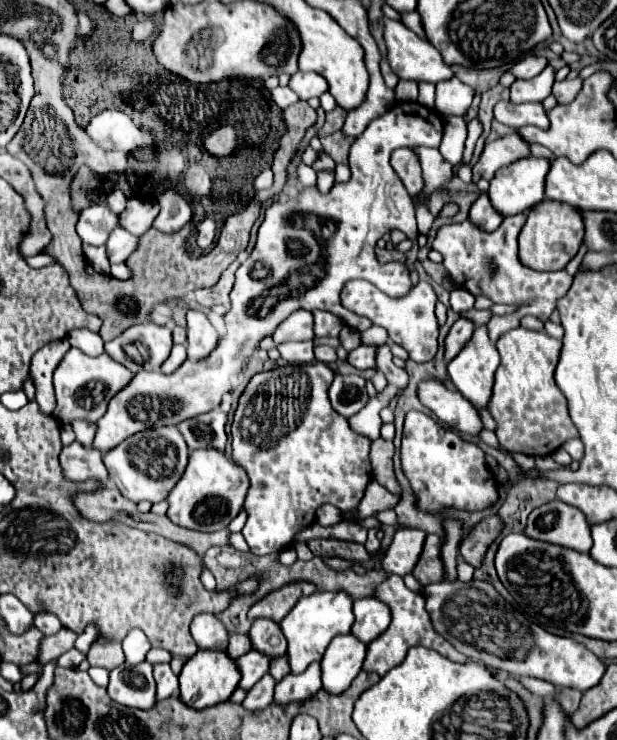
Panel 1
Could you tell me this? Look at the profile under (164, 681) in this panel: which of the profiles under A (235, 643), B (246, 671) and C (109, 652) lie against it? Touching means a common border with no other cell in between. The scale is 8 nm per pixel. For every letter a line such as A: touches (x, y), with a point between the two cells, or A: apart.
A: apart
B: apart
C: apart

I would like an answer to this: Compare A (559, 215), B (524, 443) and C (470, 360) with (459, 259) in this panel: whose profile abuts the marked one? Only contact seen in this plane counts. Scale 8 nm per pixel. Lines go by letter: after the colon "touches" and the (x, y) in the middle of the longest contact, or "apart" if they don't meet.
A: touches (519, 259)
B: touches (506, 332)
C: touches (488, 334)

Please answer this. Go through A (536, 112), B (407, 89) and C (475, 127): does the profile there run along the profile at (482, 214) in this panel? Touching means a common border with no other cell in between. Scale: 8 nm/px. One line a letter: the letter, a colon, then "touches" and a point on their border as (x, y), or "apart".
A: apart
B: apart
C: apart

